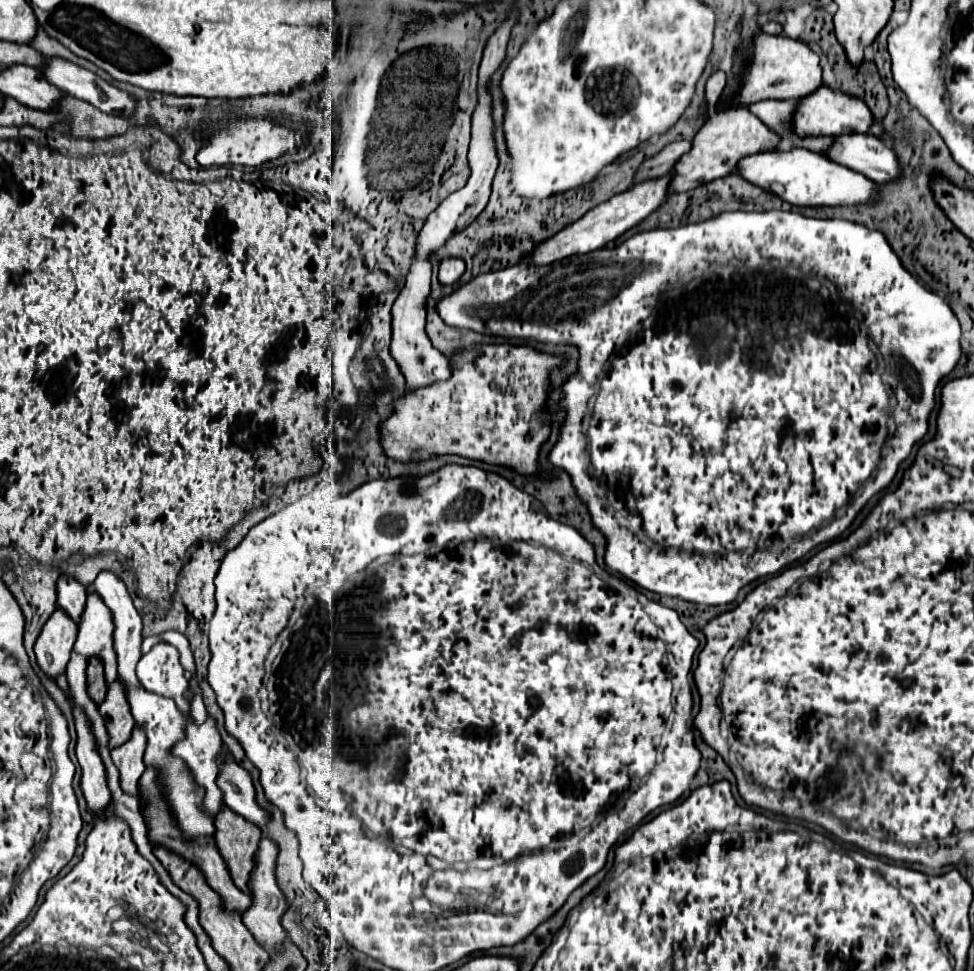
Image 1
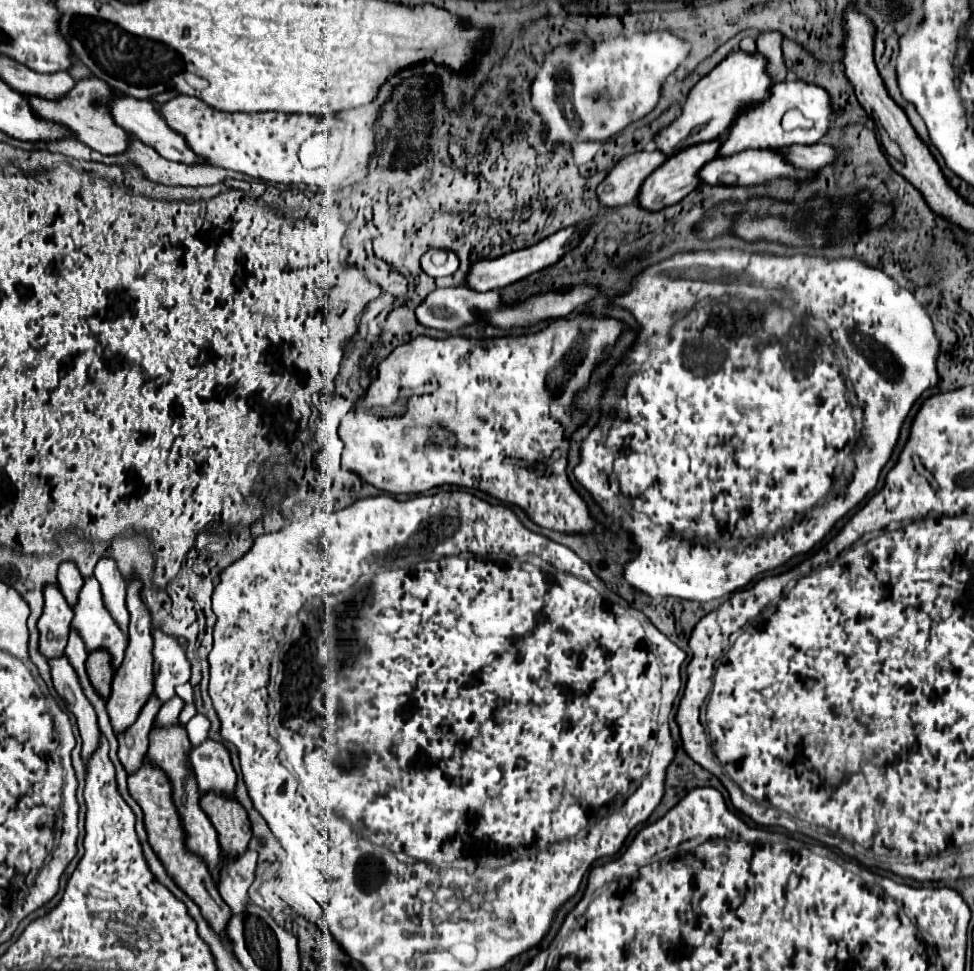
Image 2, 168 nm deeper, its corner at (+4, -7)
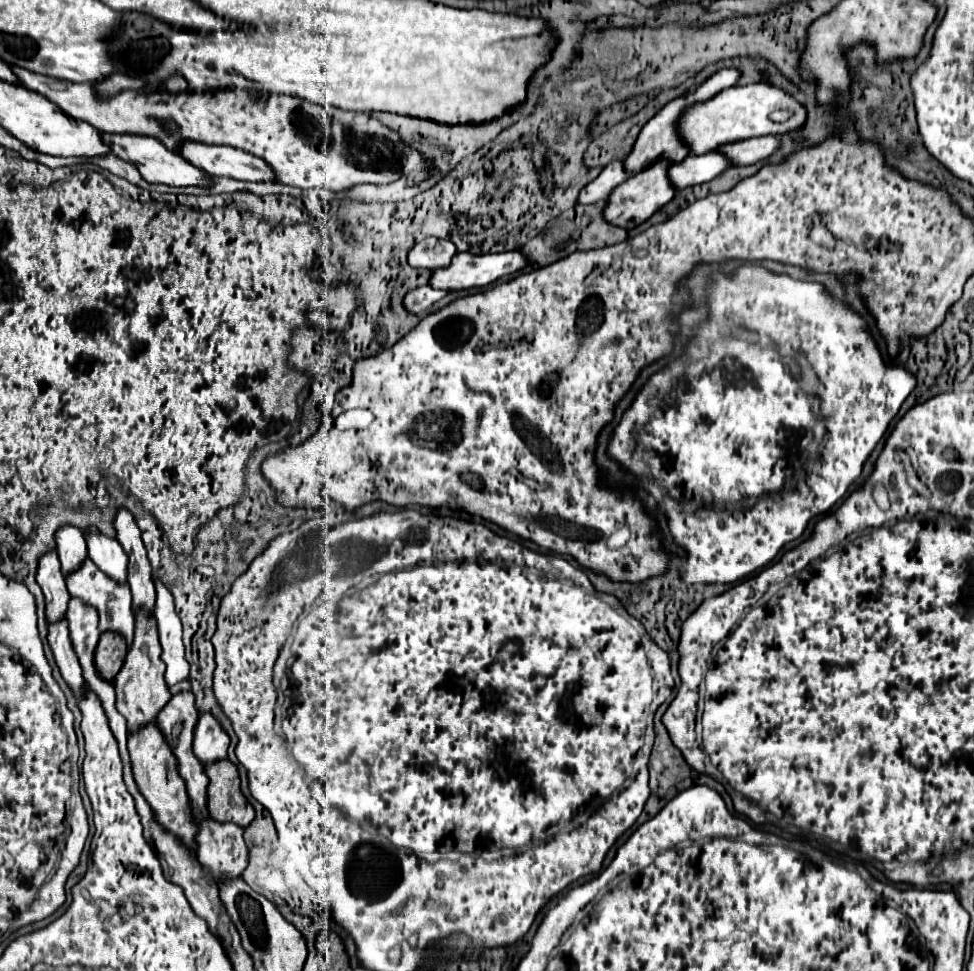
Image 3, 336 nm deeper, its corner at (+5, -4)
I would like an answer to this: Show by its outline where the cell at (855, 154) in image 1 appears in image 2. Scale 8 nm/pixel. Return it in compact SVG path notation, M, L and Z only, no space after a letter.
M816 142L810 146L790 146L790 150L776 150L786 162L794 162L794 166L802 166L806 170L818 170L836 160L836 150L824 142Z

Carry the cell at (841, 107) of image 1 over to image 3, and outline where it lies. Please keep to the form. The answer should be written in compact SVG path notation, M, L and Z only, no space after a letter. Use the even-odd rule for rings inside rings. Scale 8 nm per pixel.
M755 83L755 85L737 85L721 91L709 103L697 103L697 107L691 107L681 117L681 135L689 139L689 147L697 155L705 155L711 151L717 151L721 145L763 137L763 135L785 135L791 131L797 131L807 121L807 109L791 97L781 87L775 87L771 83ZM775 109L793 109L795 115L785 123L771 121L771 113Z

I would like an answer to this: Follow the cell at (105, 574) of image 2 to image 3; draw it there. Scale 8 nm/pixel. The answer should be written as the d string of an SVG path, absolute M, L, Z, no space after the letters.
M89 529L87 533L87 553L89 559L101 567L109 579L123 585L127 579L127 555L123 547L117 543L117 539L109 539L101 535L97 529Z

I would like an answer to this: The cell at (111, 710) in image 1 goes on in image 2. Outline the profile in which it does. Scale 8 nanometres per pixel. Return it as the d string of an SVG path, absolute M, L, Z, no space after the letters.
M130 578L128 582L128 596L126 596L126 608L130 612L130 642L126 648L126 658L122 662L122 666L118 668L114 682L112 682L112 694L108 698L108 714L112 720L112 726L116 730L116 734L124 732L130 722L134 722L138 718L138 712L142 710L142 706L146 704L146 700L150 698L152 690L154 690L154 674L152 674L152 664L154 664L154 656L152 656L152 618L150 618L150 610L148 606L142 602L140 594L142 594L144 584L138 578Z

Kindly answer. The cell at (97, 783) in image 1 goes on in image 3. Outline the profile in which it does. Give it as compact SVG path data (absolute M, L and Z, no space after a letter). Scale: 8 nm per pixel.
M65 619L49 625L47 639L49 639L49 647L51 647L53 655L55 655L55 663L57 663L59 671L61 671L61 677L65 679L65 683L69 685L73 695L77 699L81 699L87 689L85 689L85 679L81 675L79 659L77 659L77 655L73 651L71 639L69 639L69 631L67 631Z

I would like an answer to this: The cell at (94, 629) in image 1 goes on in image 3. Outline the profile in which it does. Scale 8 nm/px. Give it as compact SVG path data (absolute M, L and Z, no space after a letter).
M85 559L85 563L71 575L65 577L67 579L67 589L73 597L81 599L85 605L89 607L95 607L97 613L99 613L99 631L105 633L105 631L115 631L119 633L127 647L131 647L133 643L133 631L135 631L135 621L133 621L133 613L131 613L131 595L129 595L129 587L127 585L119 585L119 583L113 583L107 575L103 575L103 571L99 567L95 567L95 563L91 559Z

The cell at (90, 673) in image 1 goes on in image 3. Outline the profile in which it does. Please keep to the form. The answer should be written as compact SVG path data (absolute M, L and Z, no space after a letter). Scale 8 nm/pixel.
M113 631L101 633L99 645L95 651L95 667L103 681L111 683L115 679L115 675L123 667L125 655L127 655L127 647L125 647L125 641L121 639L121 635L117 635Z

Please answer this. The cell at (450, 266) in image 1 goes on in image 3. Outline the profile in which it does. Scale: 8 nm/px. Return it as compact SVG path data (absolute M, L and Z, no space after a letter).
M427 237L421 243L417 243L411 251L409 251L409 265L411 267L425 267L425 269L441 269L441 267L449 267L453 255L457 253L457 249L453 247L453 243L445 241L441 243L443 251L441 255L435 253L435 247L439 245L437 237Z

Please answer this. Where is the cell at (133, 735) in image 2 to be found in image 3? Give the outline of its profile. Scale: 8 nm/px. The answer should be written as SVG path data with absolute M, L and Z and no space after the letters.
M135 619L135 639L125 657L121 671L115 677L115 695L117 695L117 711L127 719L127 731L135 733L137 729L155 721L157 713L171 699L169 689L163 679L165 663L161 663L161 645L157 639L155 619Z

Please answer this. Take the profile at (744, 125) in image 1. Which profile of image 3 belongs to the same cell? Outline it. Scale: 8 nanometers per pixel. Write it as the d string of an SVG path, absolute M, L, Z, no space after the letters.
M661 159L655 165L639 171L637 175L629 177L625 183L621 183L621 187L617 187L617 191L609 197L605 219L623 229L633 229L633 227L641 225L643 221L647 221L657 209L661 209L665 203L669 203L677 193L675 185L669 181L669 175L667 175L671 165L673 165L671 161Z

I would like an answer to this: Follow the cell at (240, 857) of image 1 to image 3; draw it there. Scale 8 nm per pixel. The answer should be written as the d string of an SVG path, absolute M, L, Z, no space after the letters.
M225 759L207 765L205 773L209 777L207 807L211 819L217 823L235 823L245 829L255 819L255 809L239 789L237 767Z

